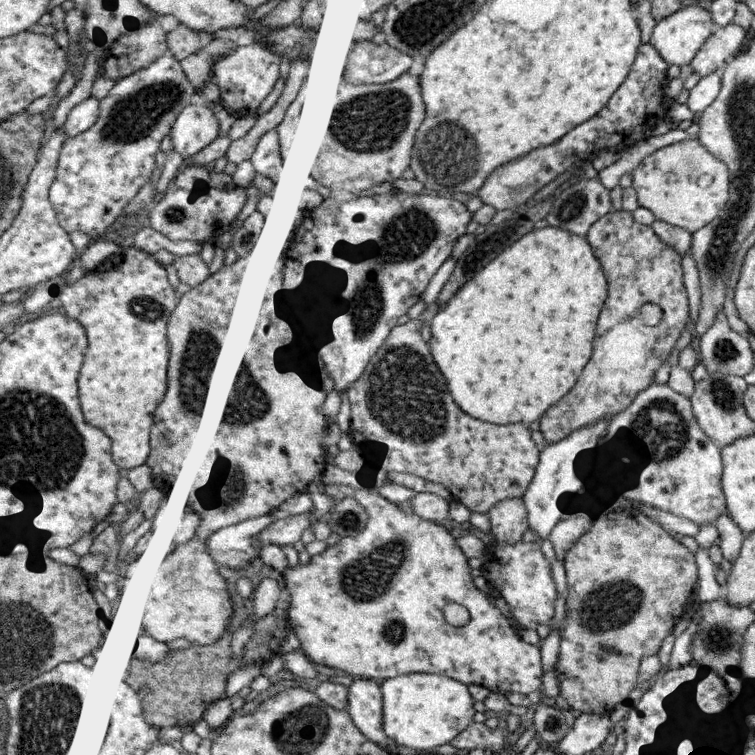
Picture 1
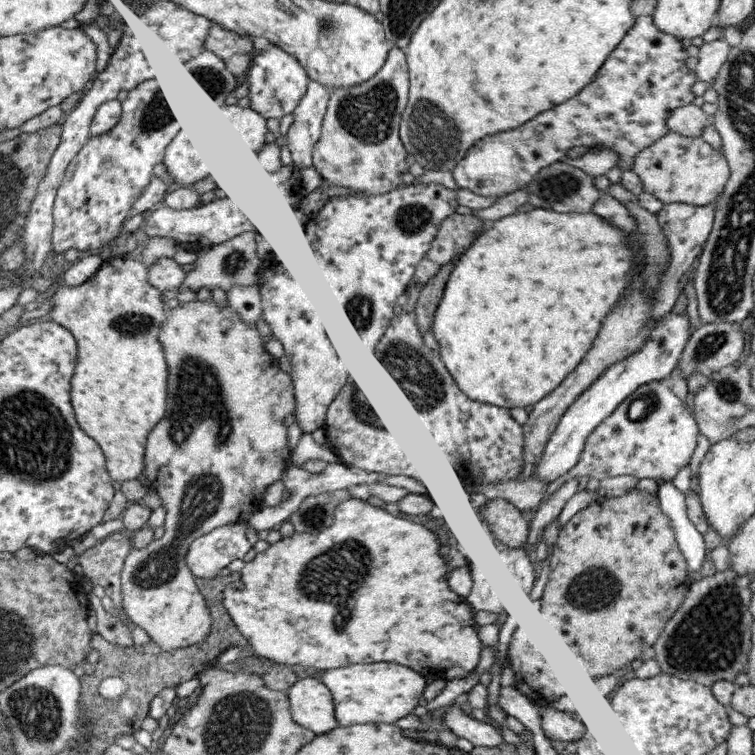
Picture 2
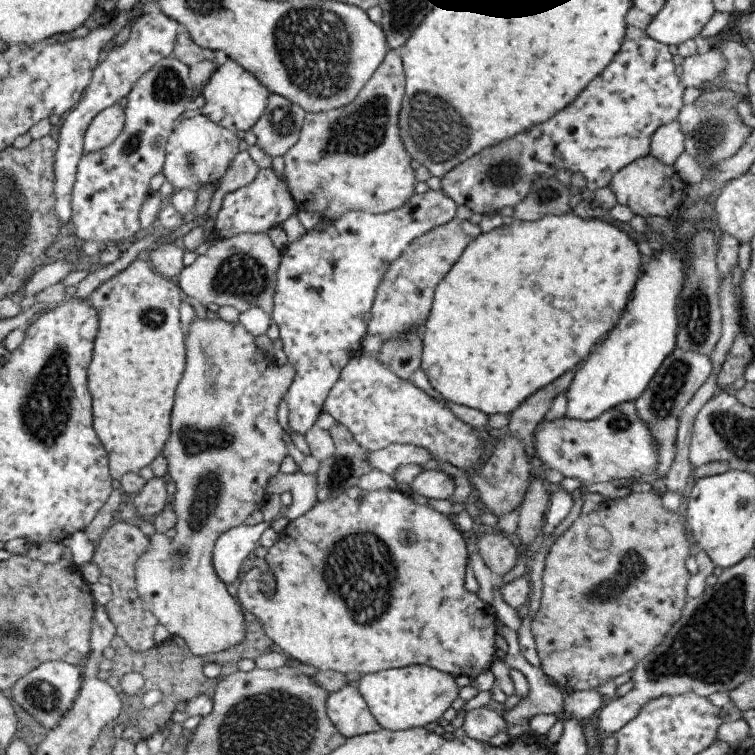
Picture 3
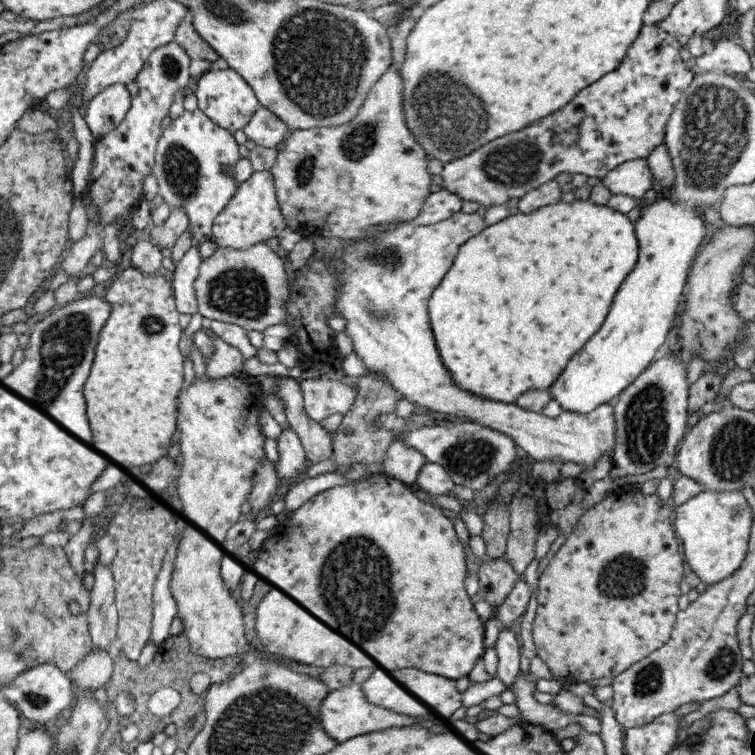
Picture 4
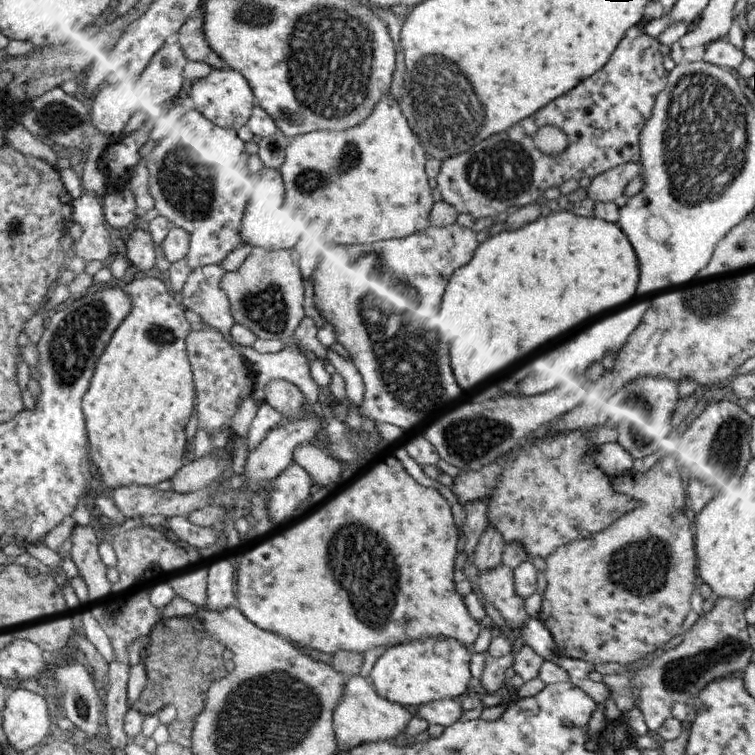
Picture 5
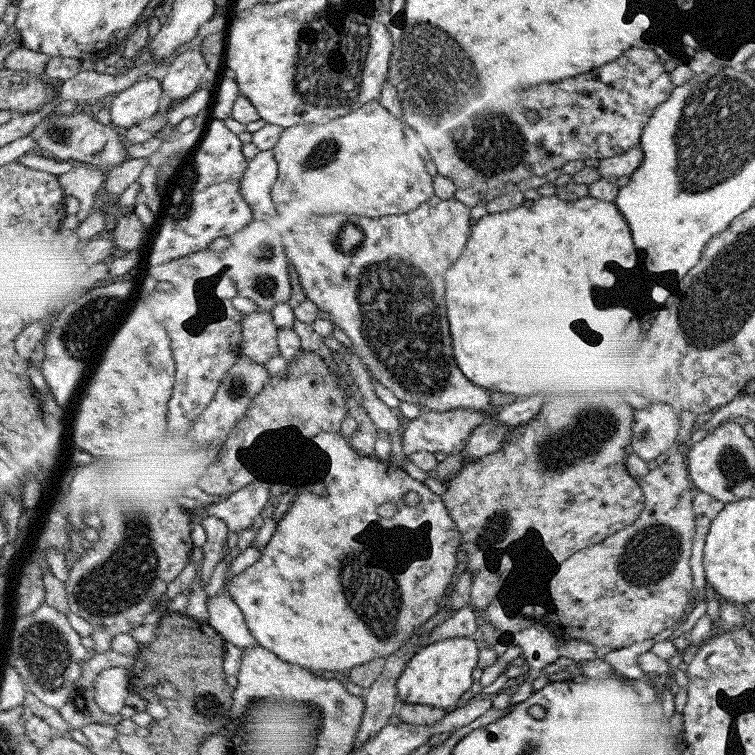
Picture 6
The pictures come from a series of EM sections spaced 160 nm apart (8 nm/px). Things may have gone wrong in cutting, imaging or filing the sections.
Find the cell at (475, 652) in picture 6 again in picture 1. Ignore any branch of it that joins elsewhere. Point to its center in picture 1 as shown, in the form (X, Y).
(423, 712)

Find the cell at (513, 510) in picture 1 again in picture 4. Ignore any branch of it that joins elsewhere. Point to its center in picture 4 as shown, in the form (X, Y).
(497, 579)

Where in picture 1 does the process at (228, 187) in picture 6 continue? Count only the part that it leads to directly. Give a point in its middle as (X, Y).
(198, 128)

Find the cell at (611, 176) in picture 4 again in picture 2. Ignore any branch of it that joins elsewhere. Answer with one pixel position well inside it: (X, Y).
(677, 169)

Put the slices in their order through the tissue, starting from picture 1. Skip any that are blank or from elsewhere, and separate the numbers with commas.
1, 2, 3, 4, 5, 6

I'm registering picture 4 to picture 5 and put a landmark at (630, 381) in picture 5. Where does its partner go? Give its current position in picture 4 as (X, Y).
(633, 396)

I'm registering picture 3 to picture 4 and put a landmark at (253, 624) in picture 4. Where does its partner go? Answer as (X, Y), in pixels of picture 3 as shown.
(256, 625)

